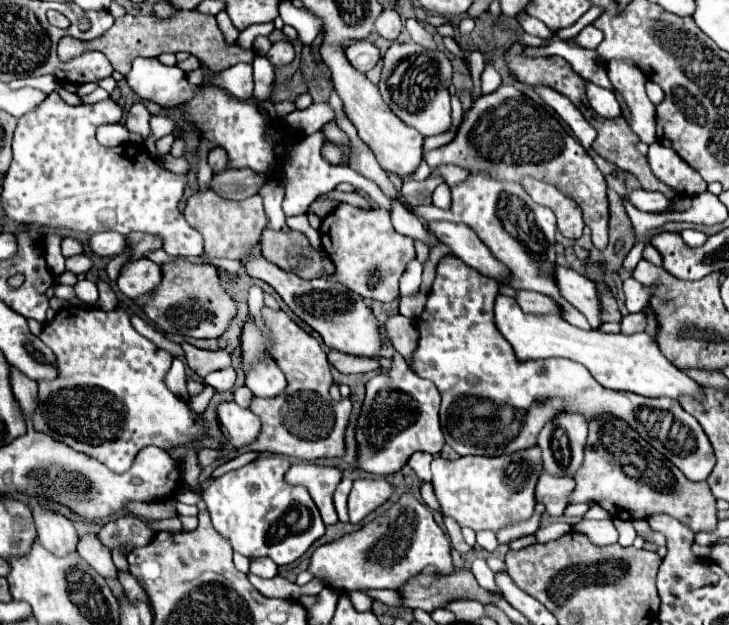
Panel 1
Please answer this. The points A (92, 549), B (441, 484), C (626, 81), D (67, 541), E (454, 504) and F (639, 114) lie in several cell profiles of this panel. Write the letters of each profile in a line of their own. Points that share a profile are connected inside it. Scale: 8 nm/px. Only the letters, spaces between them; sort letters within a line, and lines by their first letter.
A
B E
C F
D

